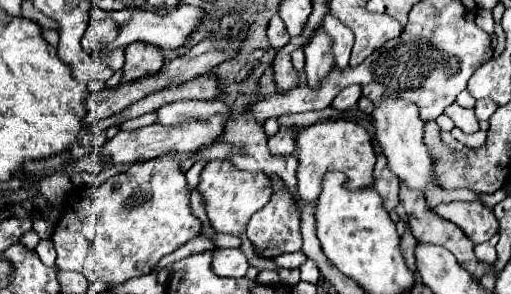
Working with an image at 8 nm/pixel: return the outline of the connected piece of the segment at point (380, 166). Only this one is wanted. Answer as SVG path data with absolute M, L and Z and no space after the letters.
M383 152L377 154L377 164L375 164L375 184L373 188L381 194L383 198L383 206L387 208L387 212L391 212L397 202L399 202L399 188L401 188L401 180L389 170L387 166L387 158Z

